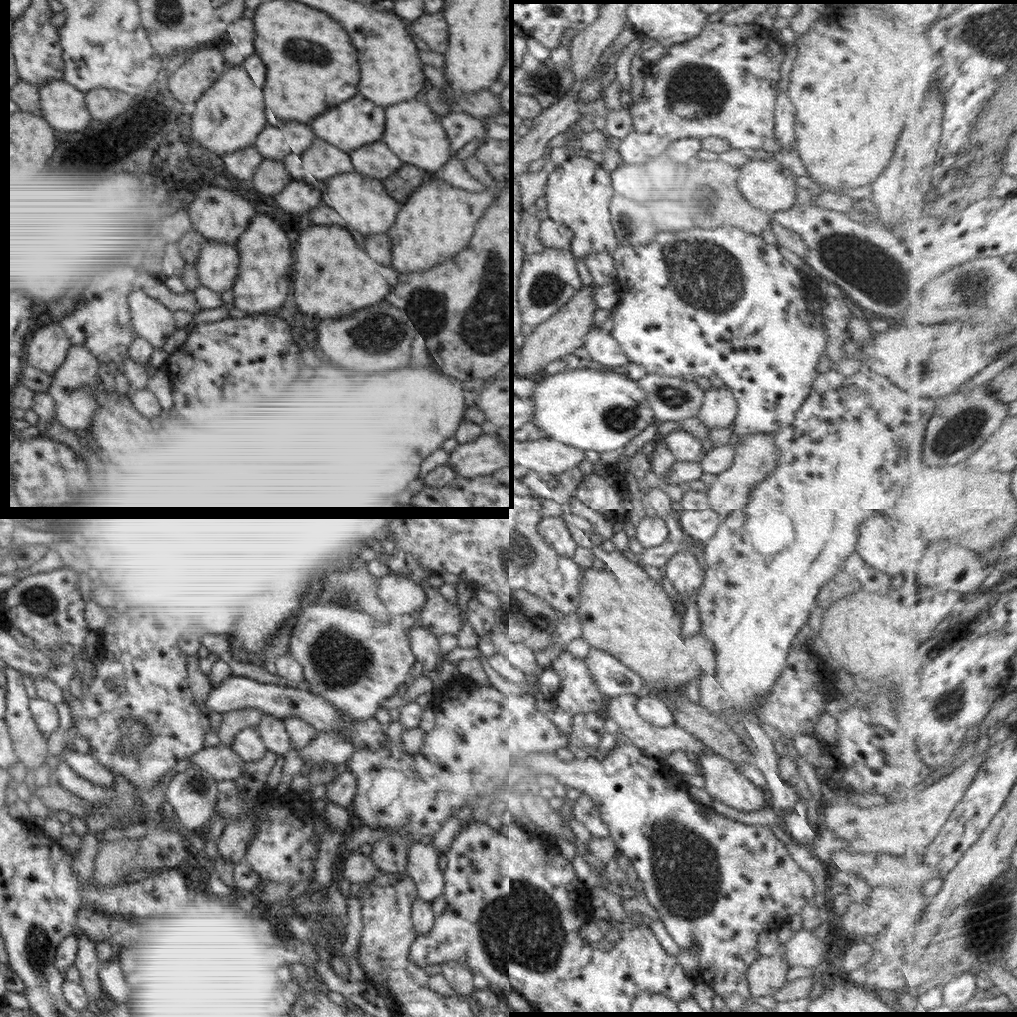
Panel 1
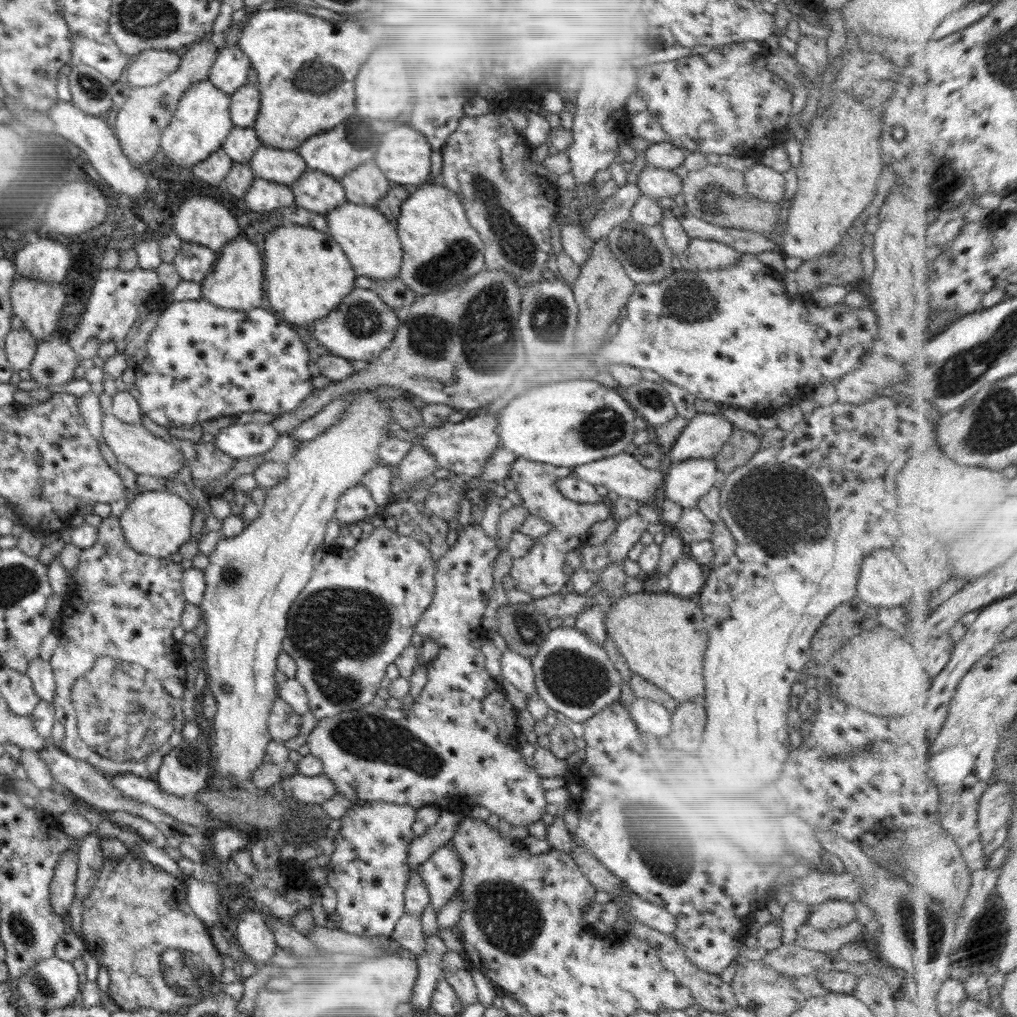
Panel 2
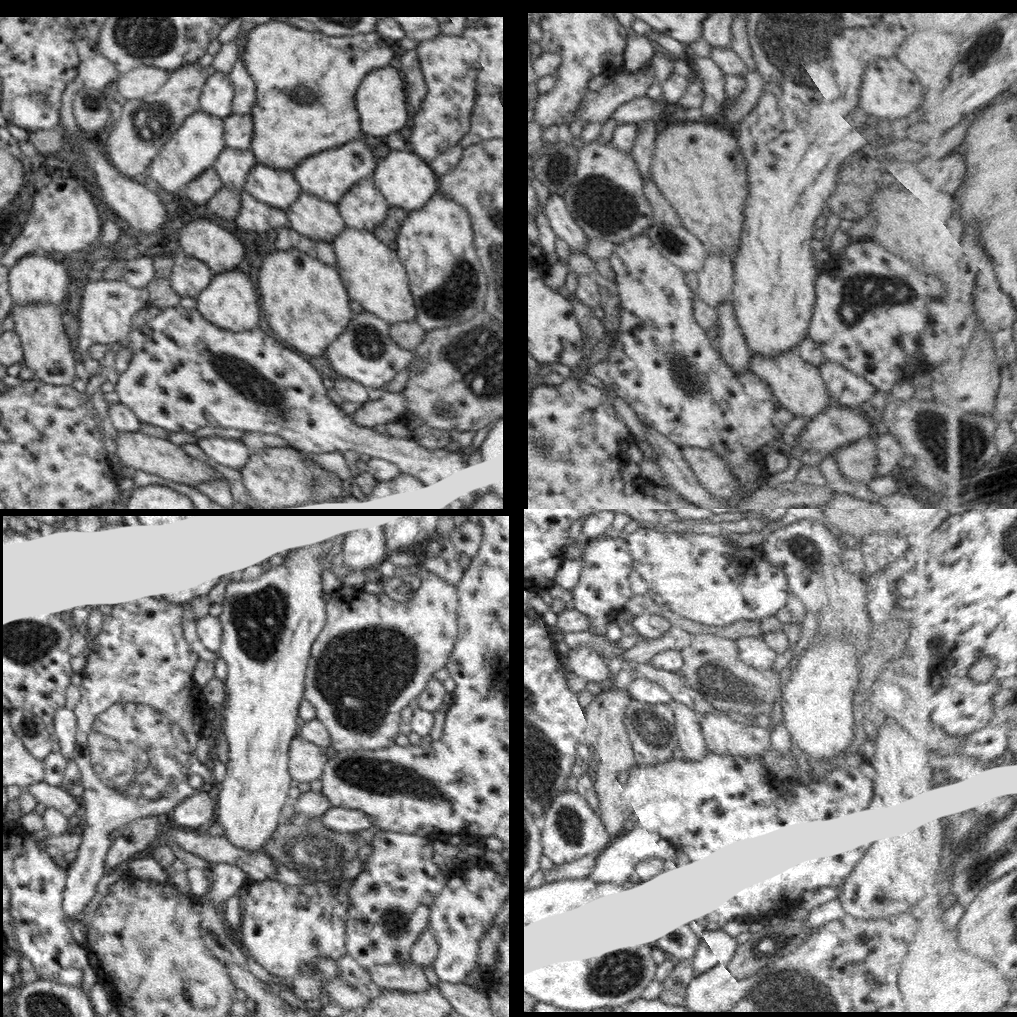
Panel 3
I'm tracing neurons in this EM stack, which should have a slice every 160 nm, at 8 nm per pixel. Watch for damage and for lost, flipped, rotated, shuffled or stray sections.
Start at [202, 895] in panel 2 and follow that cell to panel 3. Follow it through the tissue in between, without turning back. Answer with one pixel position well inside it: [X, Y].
[228, 881]

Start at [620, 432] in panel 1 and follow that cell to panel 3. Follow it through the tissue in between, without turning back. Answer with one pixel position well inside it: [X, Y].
[577, 968]

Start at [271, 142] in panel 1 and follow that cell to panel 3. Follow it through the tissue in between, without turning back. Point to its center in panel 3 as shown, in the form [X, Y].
[233, 165]

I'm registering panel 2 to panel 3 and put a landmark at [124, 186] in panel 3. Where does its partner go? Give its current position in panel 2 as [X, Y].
[127, 176]

